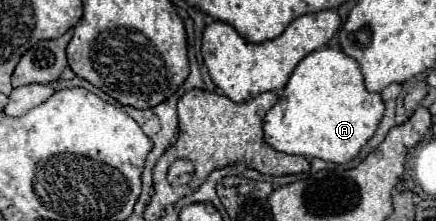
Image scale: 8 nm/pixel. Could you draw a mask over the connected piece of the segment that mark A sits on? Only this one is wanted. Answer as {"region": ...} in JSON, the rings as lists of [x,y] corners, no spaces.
{"region":[[[325,46],[306,55],[292,71],[286,87],[280,93],[280,101],[264,115],[262,121],[264,139],[272,149],[280,153],[296,153],[308,159],[318,157],[342,165],[350,163],[358,155],[358,151],[368,143],[368,139],[374,135],[382,119],[382,113],[384,113],[382,97],[380,93],[366,91],[358,63],[352,57],[344,55],[340,49]]]}

